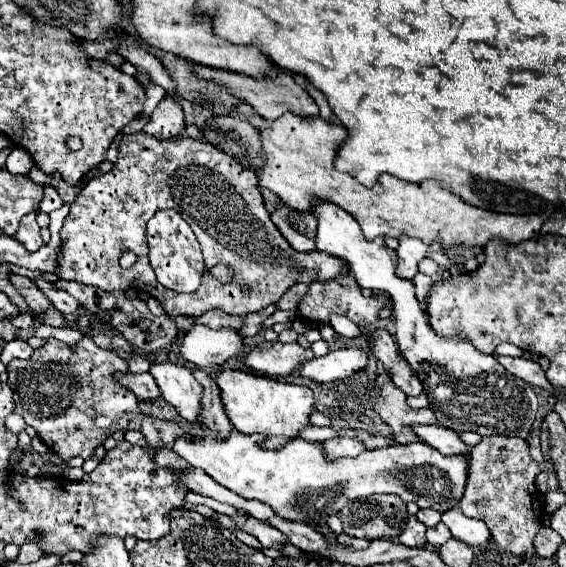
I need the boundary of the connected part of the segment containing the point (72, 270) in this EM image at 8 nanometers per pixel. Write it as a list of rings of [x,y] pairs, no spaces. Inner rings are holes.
[[[136,132],[130,136],[124,136],[120,144],[120,160],[114,164],[112,172],[104,176],[92,178],[82,192],[76,196],[76,200],[70,204],[70,214],[64,220],[64,226],[60,230],[62,236],[62,256],[60,256],[60,268],[58,278],[64,280],[76,280],[88,286],[96,286],[100,290],[136,290],[146,292],[148,296],[156,298],[168,316],[200,316],[210,308],[222,308],[228,314],[234,316],[246,316],[250,312],[258,312],[270,304],[276,304],[282,294],[296,282],[310,284],[310,280],[330,280],[344,268],[340,260],[334,256],[328,256],[326,252],[296,252],[290,248],[290,244],[280,236],[278,228],[272,224],[270,214],[264,208],[260,186],[256,180],[256,174],[248,168],[242,168],[242,164],[218,150],[212,144],[198,142],[194,138],[176,136],[170,140],[160,140],[156,136],[150,136],[146,132]],[[172,208],[180,216],[188,218],[194,234],[198,236],[198,242],[204,250],[204,262],[206,272],[202,286],[194,294],[178,294],[174,290],[164,288],[150,266],[148,260],[148,244],[146,244],[146,224],[148,220],[158,212]],[[130,250],[138,256],[136,264],[132,268],[120,268],[118,260],[120,256]],[[216,264],[226,264],[234,270],[234,278],[228,284],[222,284],[216,280],[208,270]],[[250,284],[250,292],[244,294],[242,286]]]

